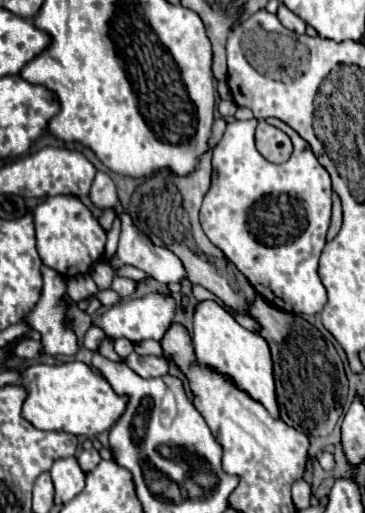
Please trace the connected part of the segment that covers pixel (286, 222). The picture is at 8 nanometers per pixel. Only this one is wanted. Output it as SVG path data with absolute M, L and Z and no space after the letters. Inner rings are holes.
M267 118L271 126L277 126L293 140L293 154L283 164L265 160L255 148L257 120L235 120L227 124L227 130L213 152L213 182L201 206L201 226L207 238L235 264L235 268L251 282L255 292L279 310L295 314L317 314L327 302L327 290L317 274L319 254L325 246L325 234L331 220L331 178L327 170L317 162L311 146L285 122Z

